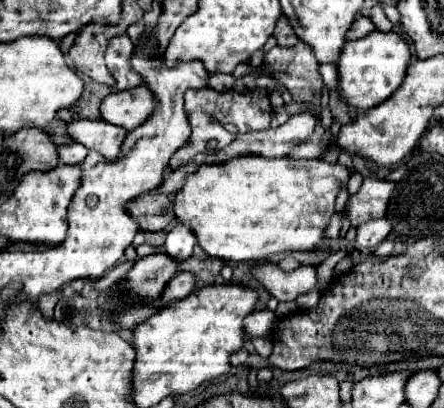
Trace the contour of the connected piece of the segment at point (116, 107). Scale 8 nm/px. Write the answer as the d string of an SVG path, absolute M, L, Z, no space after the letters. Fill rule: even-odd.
M141 85L127 91L115 91L107 95L101 103L101 117L107 123L135 129L139 123L145 123L151 117L151 111L159 107L159 99L151 95L151 91Z

